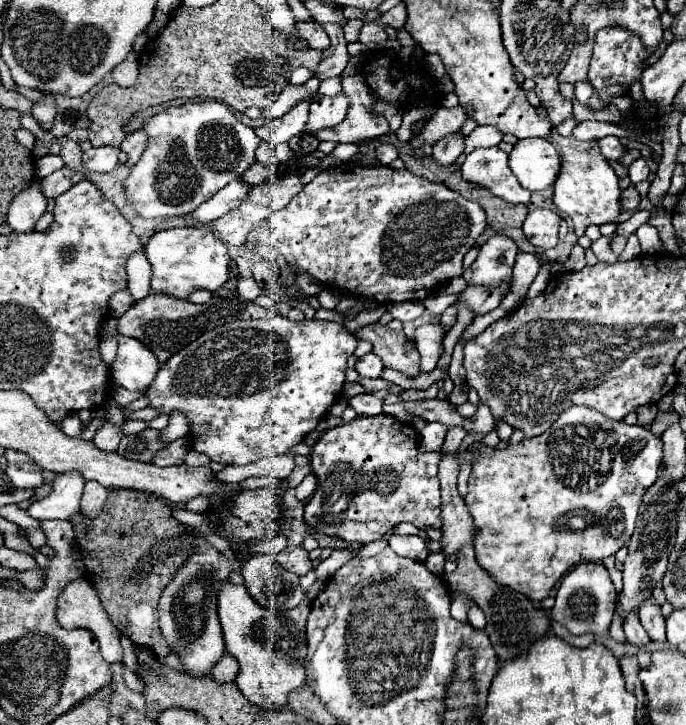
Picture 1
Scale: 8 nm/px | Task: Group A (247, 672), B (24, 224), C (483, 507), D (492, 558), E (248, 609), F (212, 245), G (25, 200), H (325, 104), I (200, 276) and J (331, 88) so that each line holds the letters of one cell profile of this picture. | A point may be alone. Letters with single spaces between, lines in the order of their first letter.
A E
B G
C D
F I
H
J

